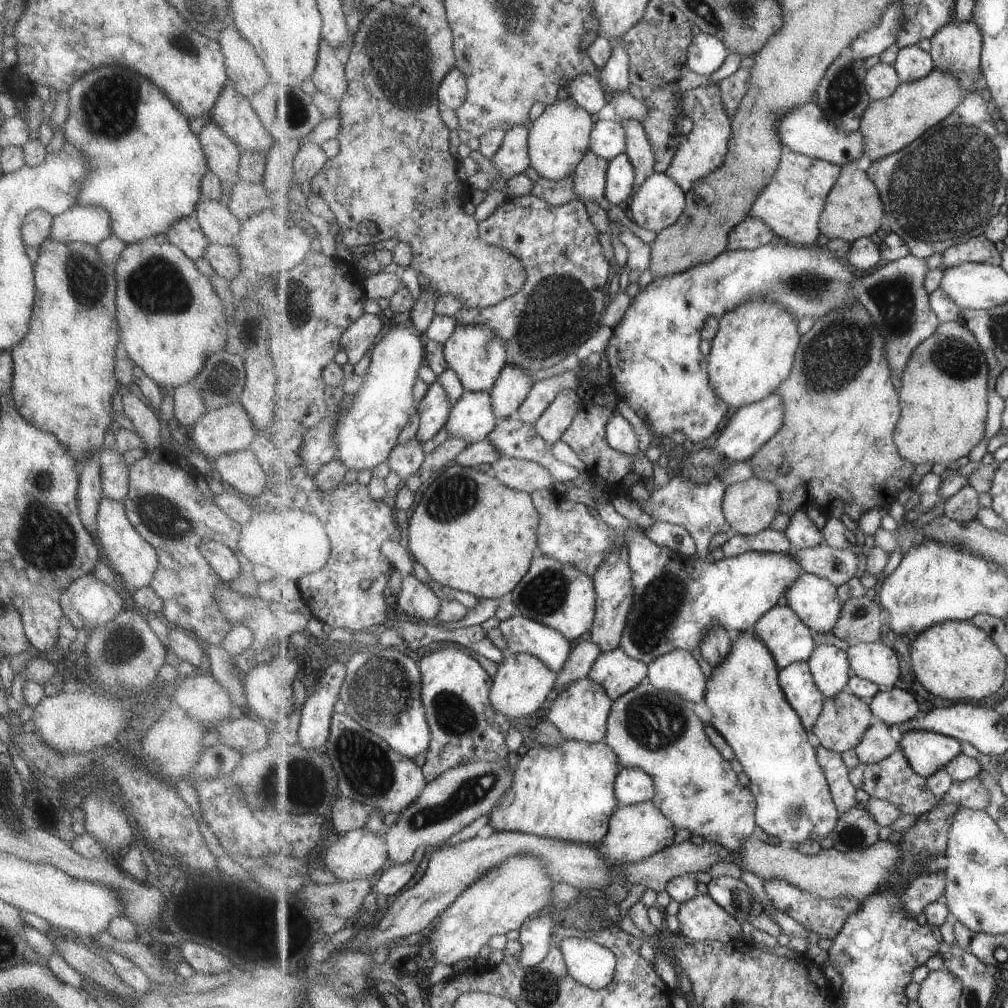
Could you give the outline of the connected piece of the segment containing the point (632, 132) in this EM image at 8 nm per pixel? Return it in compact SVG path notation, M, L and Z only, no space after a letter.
M627 120L621 122L625 127L628 145L626 153L634 164L636 179L634 194L638 188L653 174L656 173L654 147L651 146L644 123L638 120Z

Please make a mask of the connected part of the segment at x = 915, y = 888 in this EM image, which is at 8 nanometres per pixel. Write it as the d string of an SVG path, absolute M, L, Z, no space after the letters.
M927 871L912 880L911 886L902 894L908 913L914 917L941 897L946 896L947 871Z

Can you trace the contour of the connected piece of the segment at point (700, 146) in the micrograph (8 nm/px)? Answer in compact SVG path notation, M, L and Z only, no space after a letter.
M718 84L699 85L684 91L682 96L682 112L692 119L693 128L686 135L680 136L677 152L666 173L678 182L684 191L689 192L700 178L722 166L729 152L734 130Z

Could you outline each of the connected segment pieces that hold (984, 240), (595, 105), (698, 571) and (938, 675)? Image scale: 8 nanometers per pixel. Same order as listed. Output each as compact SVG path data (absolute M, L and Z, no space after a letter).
M984 234L972 238L969 242L950 246L943 254L943 266L946 269L952 269L964 262L1002 264L1002 254L997 250L995 243Z
M578 76L567 88L568 95L591 114L601 112L608 102L608 94L598 78Z
M593 482L590 485L590 501L595 502L591 507L603 522L623 536L632 568L635 600L621 647L631 658L645 664L675 649L700 648L710 630L719 625L724 626L731 638L753 630L804 570L791 553L747 551L721 561L680 555L654 543L633 521L614 510L601 486Z
M945 621L930 626L910 645L912 671L919 678L931 694L950 700L951 702L965 702L965 700L983 700L988 698L993 701L995 692L999 692L1007 680L1007 660L998 643L987 634L986 630L979 628L971 621Z

